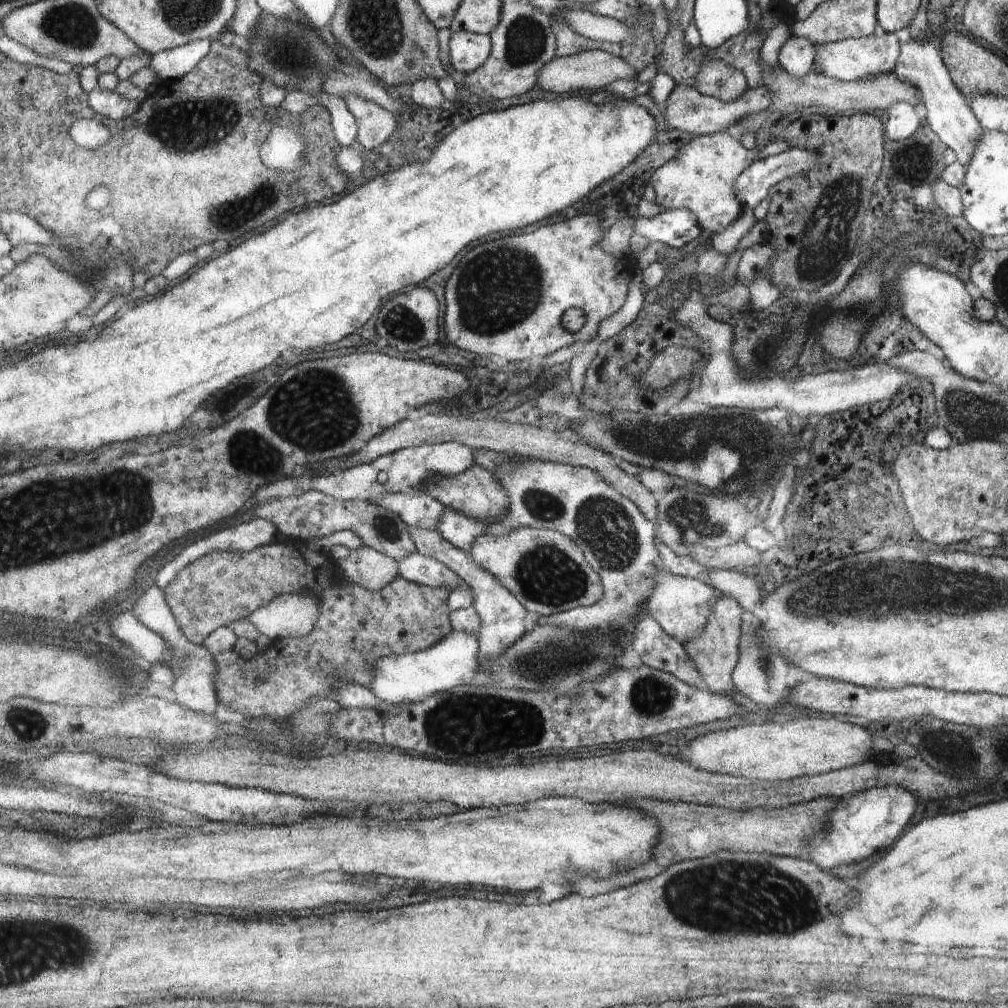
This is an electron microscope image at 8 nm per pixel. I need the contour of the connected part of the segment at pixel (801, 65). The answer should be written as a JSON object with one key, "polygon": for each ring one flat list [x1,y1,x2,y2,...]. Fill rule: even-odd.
{"polygon":[[791,36,787,38,777,53,778,64,793,78,803,78,813,69,814,46,803,40]]}

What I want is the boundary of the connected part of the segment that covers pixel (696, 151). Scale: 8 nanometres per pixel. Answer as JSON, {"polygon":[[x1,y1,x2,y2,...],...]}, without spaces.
{"polygon":[[721,130,713,135,695,135,679,150,677,158,659,168,649,180,656,193,655,202,666,209,689,209,699,220,699,228,714,234,722,233,742,213,742,203,735,198,734,185,757,158,758,150,746,150,730,131]]}

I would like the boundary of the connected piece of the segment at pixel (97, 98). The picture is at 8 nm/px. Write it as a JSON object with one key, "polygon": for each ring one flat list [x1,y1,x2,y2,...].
{"polygon":[[100,87,90,93,89,102,97,114,119,122,137,112,141,104,137,100,122,98,116,91,111,92]]}

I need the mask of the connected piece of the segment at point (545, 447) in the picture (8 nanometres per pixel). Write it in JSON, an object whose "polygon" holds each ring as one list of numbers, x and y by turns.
{"polygon":[[431,402,426,406,417,406,403,422,397,426,389,426,385,432,371,438,371,442,363,448,363,452,357,452,355,456,347,460,335,460,331,466,331,472,351,469,355,464,361,462,374,462,380,457,398,452,409,447,419,447,425,444,434,443,461,443,468,445,469,449,485,448,495,452,505,453,510,456,529,456,545,460,545,462,557,462,562,464,571,464,571,466,588,467,595,470,599,476,602,476,607,483,614,486,623,496,631,499,646,515,648,519,655,524,657,520,657,505,659,496,651,492,635,475,623,472,616,459,604,453,596,447,587,444,575,444,569,440,561,438,557,432,551,432,538,428,537,424,511,424,507,421,497,418,492,420,467,420,459,419,457,416,447,416,447,414,433,414,431,412]]}

